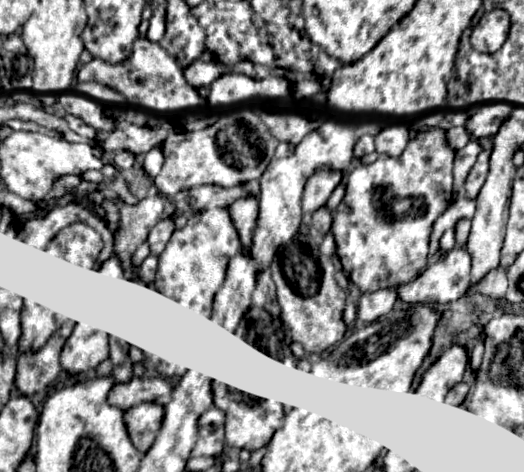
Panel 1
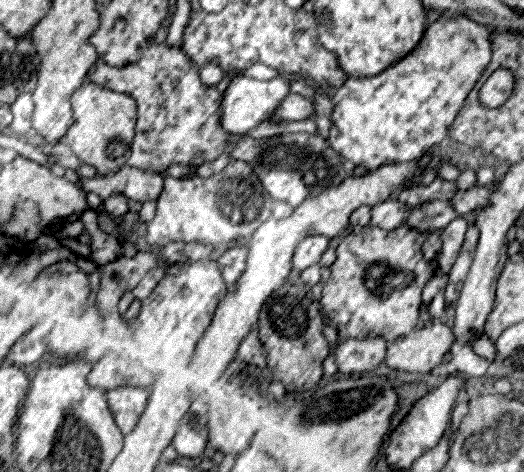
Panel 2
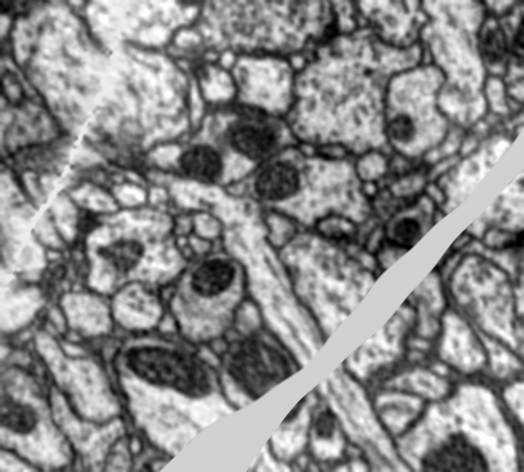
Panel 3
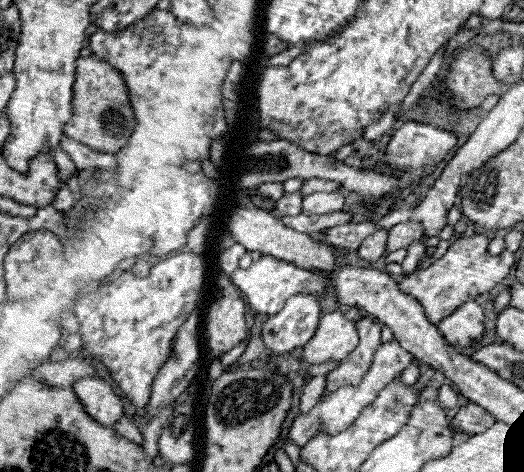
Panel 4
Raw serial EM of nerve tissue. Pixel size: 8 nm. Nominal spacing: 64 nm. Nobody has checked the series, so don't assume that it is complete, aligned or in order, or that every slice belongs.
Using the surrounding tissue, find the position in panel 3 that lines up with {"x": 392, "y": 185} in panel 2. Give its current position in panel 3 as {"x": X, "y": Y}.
{"x": 130, "y": 167}

